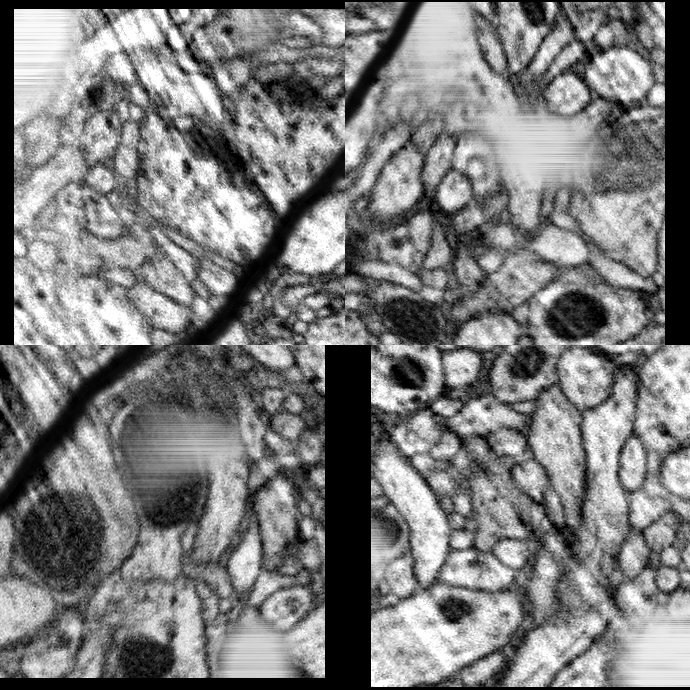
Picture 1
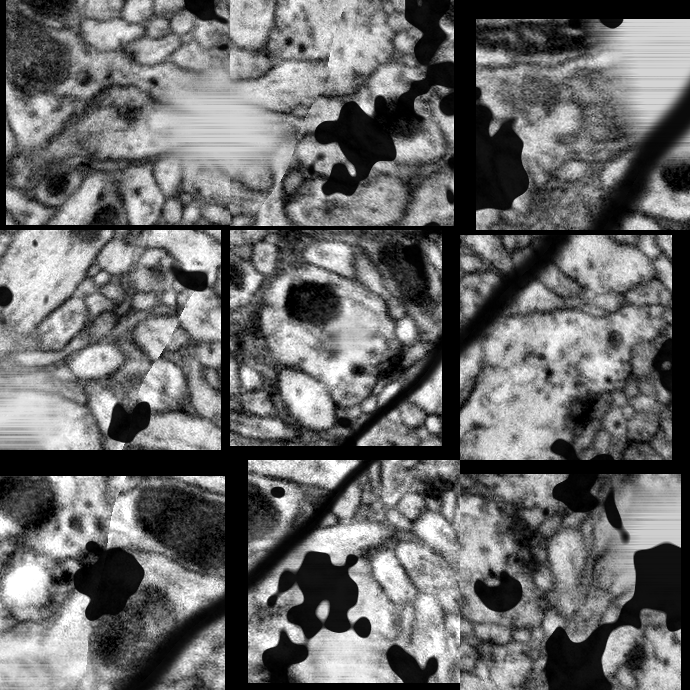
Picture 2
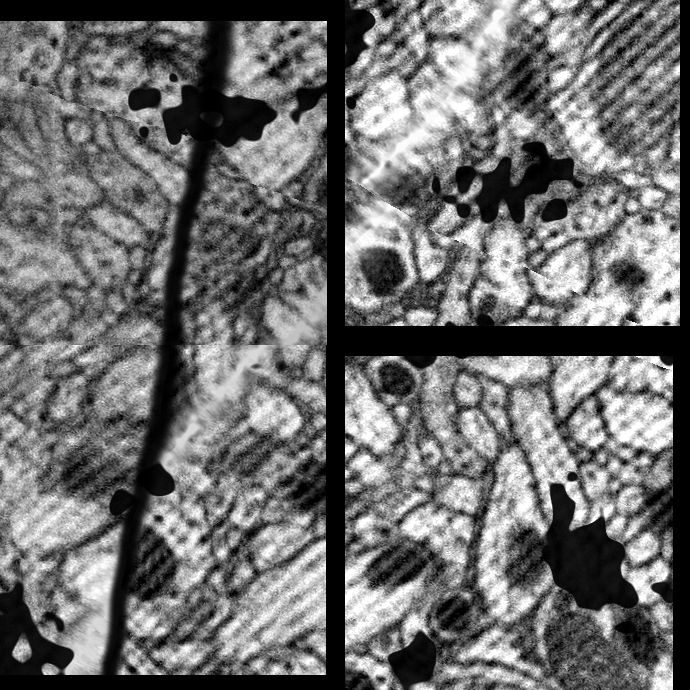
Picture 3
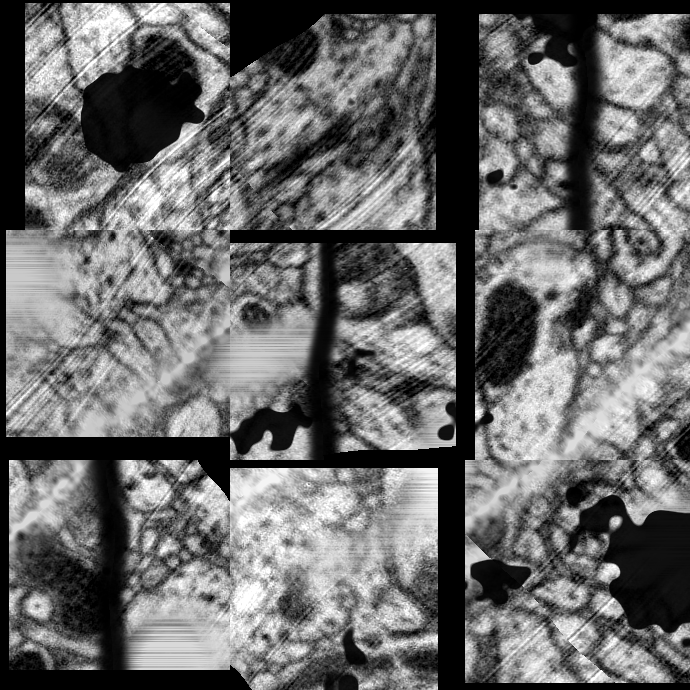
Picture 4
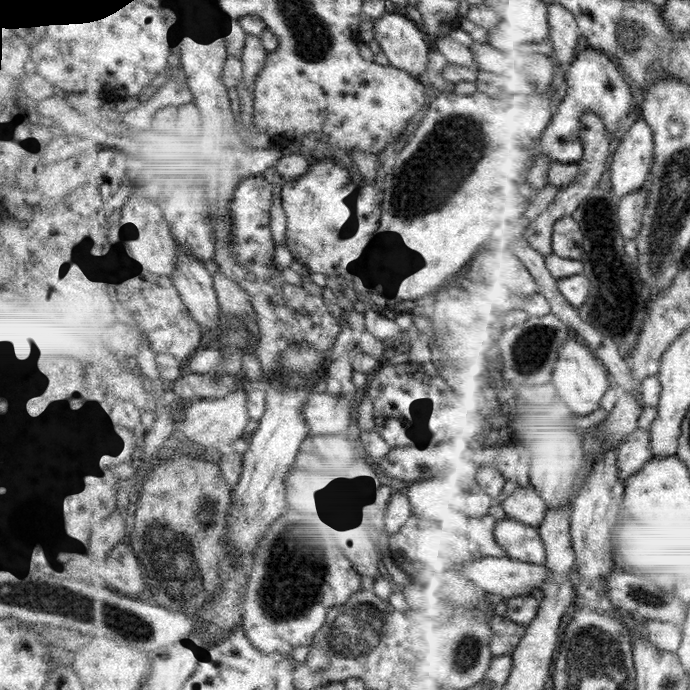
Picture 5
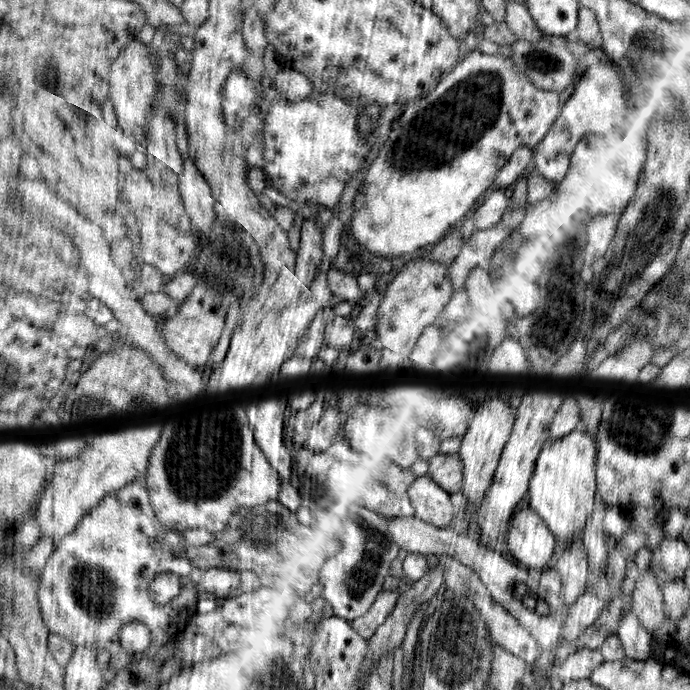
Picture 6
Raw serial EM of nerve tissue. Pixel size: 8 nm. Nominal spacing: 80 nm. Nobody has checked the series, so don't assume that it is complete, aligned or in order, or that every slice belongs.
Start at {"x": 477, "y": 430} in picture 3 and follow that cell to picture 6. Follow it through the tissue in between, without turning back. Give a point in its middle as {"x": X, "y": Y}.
{"x": 430, "y": 503}

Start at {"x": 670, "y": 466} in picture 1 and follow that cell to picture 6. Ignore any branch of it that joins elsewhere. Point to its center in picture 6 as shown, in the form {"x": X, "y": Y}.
{"x": 564, "y": 482}

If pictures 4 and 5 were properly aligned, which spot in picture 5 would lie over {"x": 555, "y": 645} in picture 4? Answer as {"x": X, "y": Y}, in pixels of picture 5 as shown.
{"x": 294, "y": 461}

